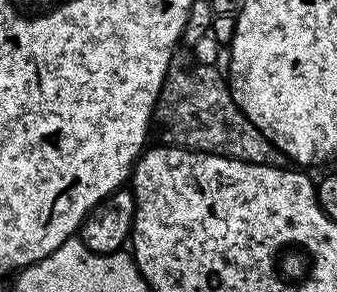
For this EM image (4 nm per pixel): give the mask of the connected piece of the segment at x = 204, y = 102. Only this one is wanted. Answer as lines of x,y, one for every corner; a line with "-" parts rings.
186,50
175,51
174,57
172,57
168,62
168,70
164,74
164,82
160,86
160,94
154,103
152,128
155,133
158,131
158,136
162,139
159,141
161,141
163,145
172,148
191,148
194,152
213,152
215,156
227,156
229,160
243,160
245,164
269,164
271,166
285,165
287,163
286,156
282,152
279,152
272,142
268,142
268,138
264,138
264,134
260,134
260,130
256,130
256,126
252,126
252,122
248,122
246,115
244,115
236,106
236,102
230,93
230,86
227,77
223,75
223,73
219,72
213,63
208,62
208,64
205,64
204,61
197,60
196,57
189,56
188,53
182,51

